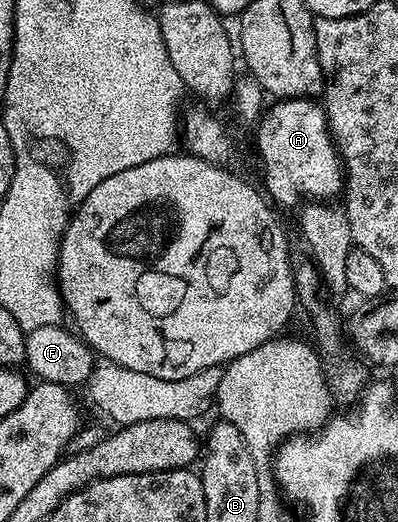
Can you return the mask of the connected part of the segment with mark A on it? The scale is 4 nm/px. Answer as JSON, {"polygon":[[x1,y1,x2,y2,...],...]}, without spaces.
{"polygon":[[315,98,276,99,273,104,272,108,269,106,259,116,260,124,256,127,256,151,260,154,260,167,264,170,263,190,267,198,277,208,299,208,305,201,335,200,335,195,337,198,346,187,344,168,340,162,340,152,332,141,332,132,328,129,328,114,324,112,323,106]]}

